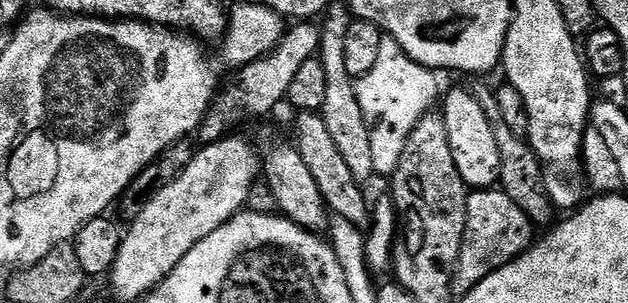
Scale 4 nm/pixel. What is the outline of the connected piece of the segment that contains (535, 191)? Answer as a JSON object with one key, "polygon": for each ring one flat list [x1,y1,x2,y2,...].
{"polygon":[[484,84,473,85,472,91,475,98,482,105,482,110,486,112,486,120,488,120,490,128,494,132,494,140,498,140,499,189,503,190,506,196,510,196,510,200,514,200,514,204,518,204,518,208,522,208,522,212,526,212,526,216,531,218,533,223,540,224,540,222,548,221,548,223,551,223,554,207,552,199,547,194,545,171,540,171,542,169,540,157,533,152,525,139,514,136,514,132,510,132,510,128,507,127,507,123,503,122,503,117,499,112,495,91,490,86,488,88]]}

